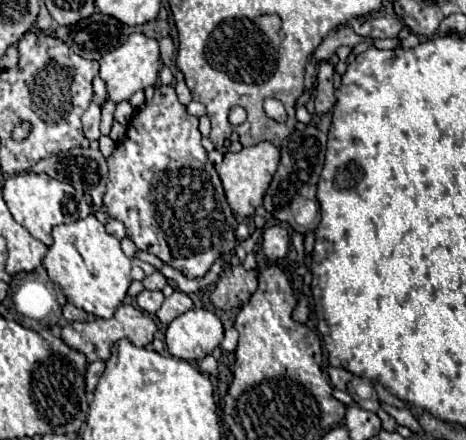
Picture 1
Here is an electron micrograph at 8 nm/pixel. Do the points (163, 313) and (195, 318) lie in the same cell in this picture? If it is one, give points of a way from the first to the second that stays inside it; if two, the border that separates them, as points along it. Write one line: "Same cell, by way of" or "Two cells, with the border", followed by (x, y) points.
Two cells, with the border (168, 326), (176, 317), (179, 317), (180, 315), (182, 315), (182, 313), (186, 313), (186, 311), (189, 311), (190, 309), (193, 309), (197, 306)

